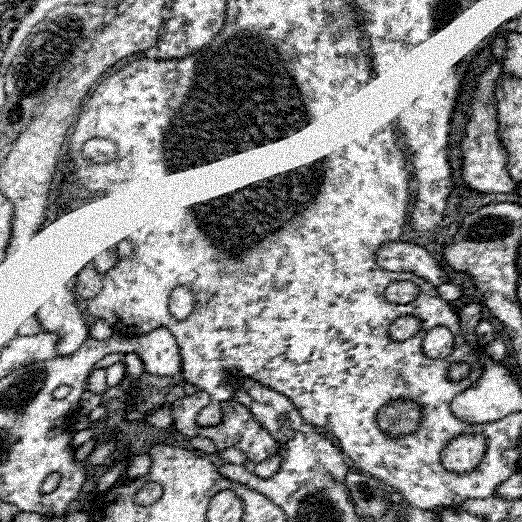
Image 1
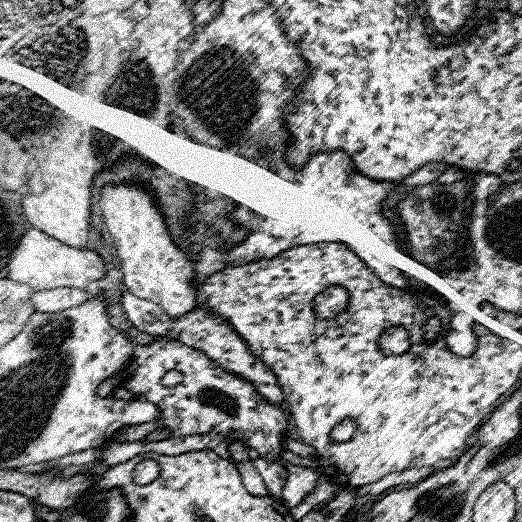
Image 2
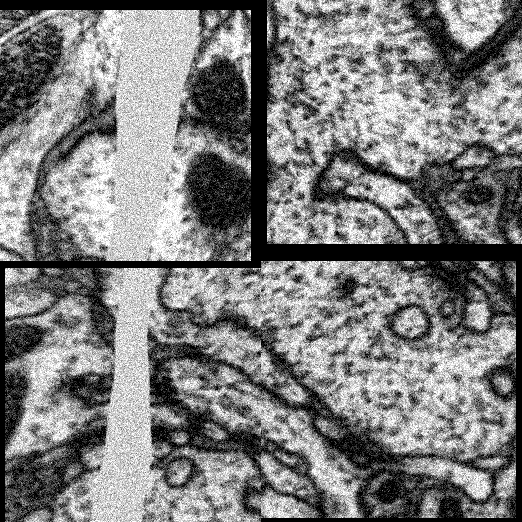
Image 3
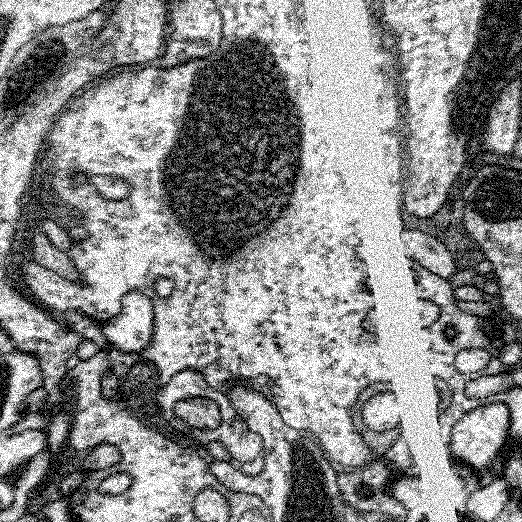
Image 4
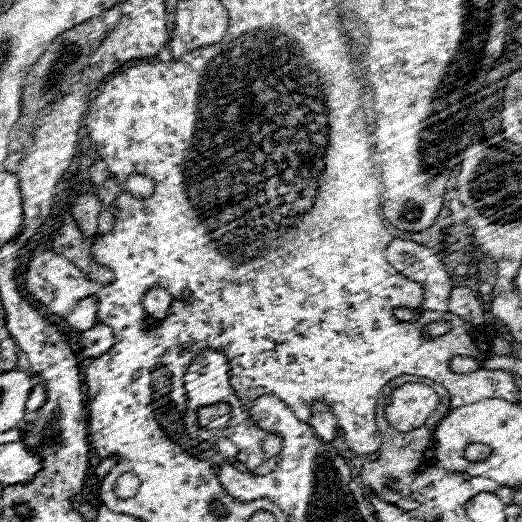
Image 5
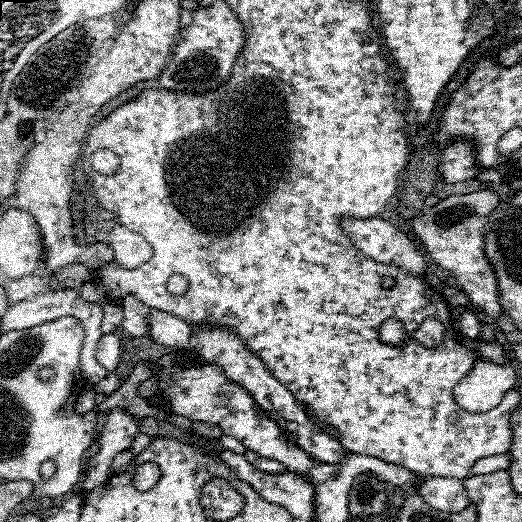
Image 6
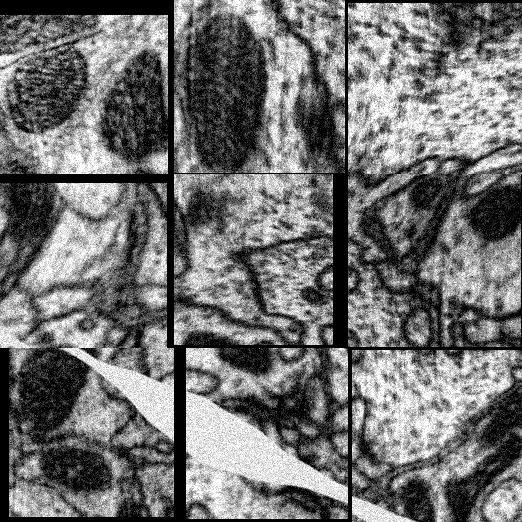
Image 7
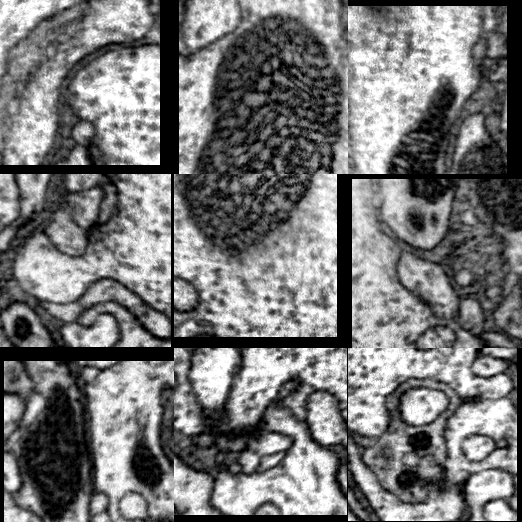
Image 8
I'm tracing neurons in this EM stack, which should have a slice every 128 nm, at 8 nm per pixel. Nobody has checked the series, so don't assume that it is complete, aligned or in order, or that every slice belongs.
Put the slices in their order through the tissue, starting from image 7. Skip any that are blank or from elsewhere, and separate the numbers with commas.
7, 2, 3, 6, 1, 4, 5, 8

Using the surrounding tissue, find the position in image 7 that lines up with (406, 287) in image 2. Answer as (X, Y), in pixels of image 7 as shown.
(401, 274)

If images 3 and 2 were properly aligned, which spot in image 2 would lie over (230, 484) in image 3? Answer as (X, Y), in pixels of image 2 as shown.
(195, 485)

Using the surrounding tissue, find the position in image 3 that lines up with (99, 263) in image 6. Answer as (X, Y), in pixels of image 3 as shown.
(75, 274)

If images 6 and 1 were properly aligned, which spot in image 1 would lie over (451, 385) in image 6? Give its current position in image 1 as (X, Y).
(454, 398)

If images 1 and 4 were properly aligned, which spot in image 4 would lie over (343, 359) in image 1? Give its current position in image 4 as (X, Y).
(318, 356)

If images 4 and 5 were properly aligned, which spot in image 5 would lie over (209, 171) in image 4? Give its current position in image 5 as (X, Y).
(214, 170)

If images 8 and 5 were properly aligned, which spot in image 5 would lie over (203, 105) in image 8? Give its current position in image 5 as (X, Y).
(196, 107)

